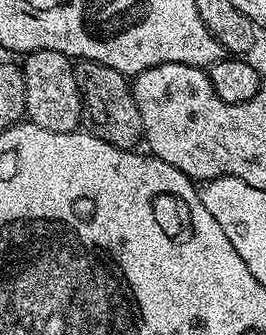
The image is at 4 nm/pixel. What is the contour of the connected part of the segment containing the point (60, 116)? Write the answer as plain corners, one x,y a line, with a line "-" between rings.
33,51
23,56
27,118
50,133
73,133
81,126
84,110
73,60
57,51

